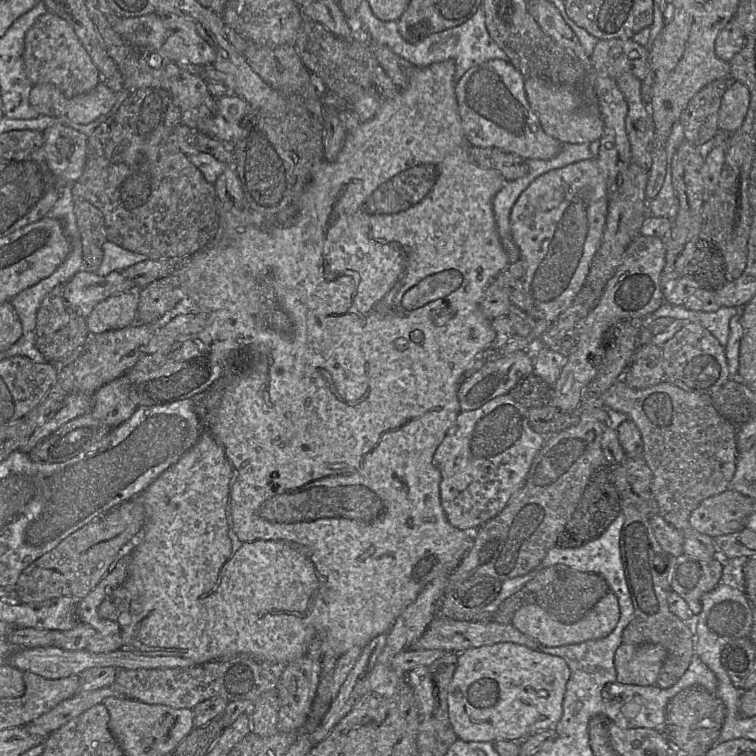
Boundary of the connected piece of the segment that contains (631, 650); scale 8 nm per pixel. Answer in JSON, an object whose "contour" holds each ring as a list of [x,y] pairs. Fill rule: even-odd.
{"contour":[[[622,643],[614,657],[617,680],[626,685],[653,686],[666,657],[667,650],[660,644]]]}

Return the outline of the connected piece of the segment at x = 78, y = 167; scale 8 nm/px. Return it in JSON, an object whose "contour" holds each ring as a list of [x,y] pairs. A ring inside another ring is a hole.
{"contour":[[[61,123],[47,127],[42,133],[49,169],[62,183],[74,183],[84,171],[88,137]]]}

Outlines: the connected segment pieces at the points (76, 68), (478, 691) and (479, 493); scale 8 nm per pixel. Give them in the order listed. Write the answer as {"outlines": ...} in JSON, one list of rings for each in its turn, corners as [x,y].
{"outlines":[[[[49,11],[42,15],[27,32],[23,60],[32,84],[53,84],[67,98],[92,90],[101,80],[98,68],[70,23]]],[[[503,642],[470,649],[458,655],[458,665],[448,688],[448,711],[453,729],[464,742],[521,742],[537,732],[555,728],[563,714],[563,700],[570,669],[558,656],[526,646]]],[[[510,394],[496,397],[478,409],[461,411],[454,424],[449,428],[446,436],[436,449],[433,456],[433,463],[441,473],[440,501],[449,523],[457,529],[464,531],[475,531],[497,516],[507,505],[511,496],[522,486],[529,472],[533,459],[543,447],[546,436],[535,432],[528,420],[528,408],[516,402]]]]}

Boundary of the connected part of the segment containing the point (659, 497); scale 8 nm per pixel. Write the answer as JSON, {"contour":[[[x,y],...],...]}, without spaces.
{"contour":[[[620,379],[602,395],[601,403],[607,409],[624,413],[638,427],[643,440],[643,458],[653,473],[651,492],[658,503],[659,515],[683,535],[684,554],[700,560],[719,556],[713,538],[696,531],[691,526],[689,517],[703,500],[730,488],[736,470],[738,426],[717,411],[710,394],[686,391],[669,381],[636,389]]]}

